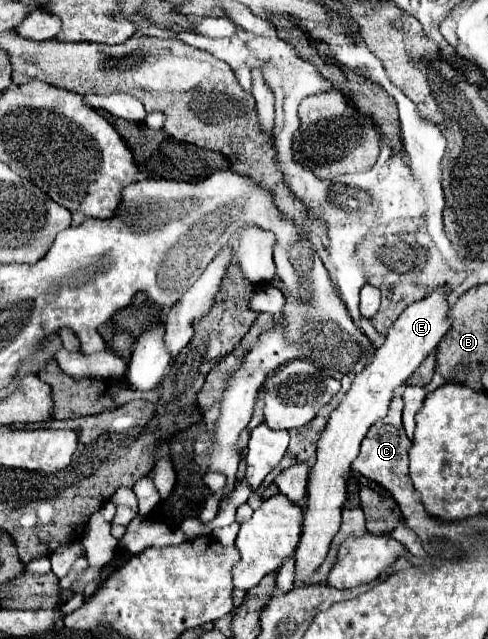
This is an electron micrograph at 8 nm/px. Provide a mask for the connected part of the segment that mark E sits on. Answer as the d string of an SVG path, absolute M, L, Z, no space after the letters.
M443 285L437 287L431 295L425 299L411 303L401 317L393 323L389 329L385 343L377 347L375 359L369 367L363 369L353 379L353 385L341 405L331 413L329 423L325 431L321 433L317 441L317 463L311 469L309 475L309 487L307 487L307 509L305 509L305 521L303 521L303 535L295 551L295 579L293 585L305 585L309 577L319 569L319 565L325 561L331 539L339 531L341 525L341 509L347 499L347 477L351 473L351 463L359 455L359 445L367 433L367 429L383 419L387 415L389 401L399 385L403 385L413 371L425 361L425 357L435 351L443 335L451 327L449 319L449 295L451 287Z

